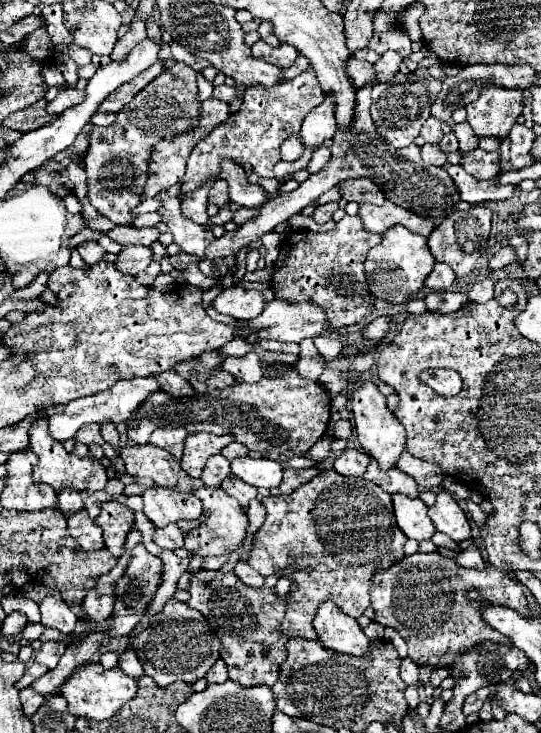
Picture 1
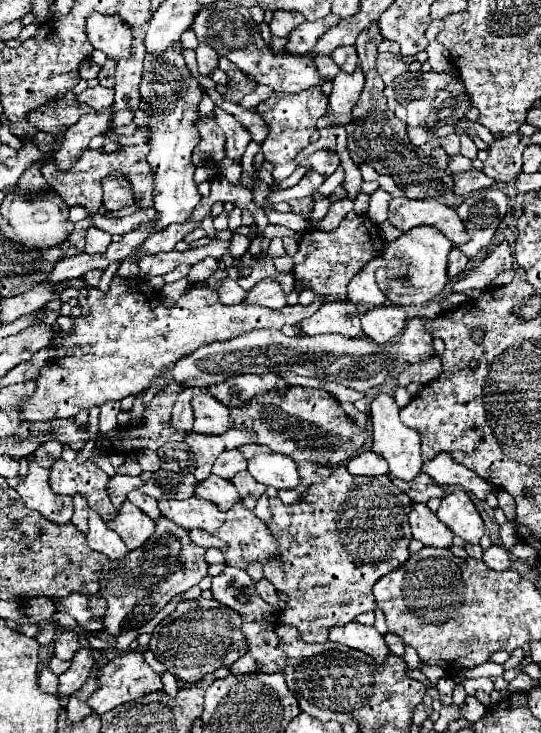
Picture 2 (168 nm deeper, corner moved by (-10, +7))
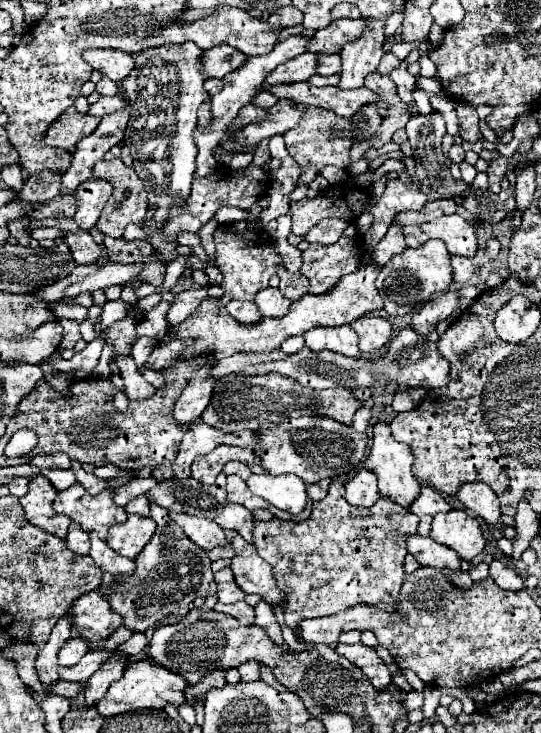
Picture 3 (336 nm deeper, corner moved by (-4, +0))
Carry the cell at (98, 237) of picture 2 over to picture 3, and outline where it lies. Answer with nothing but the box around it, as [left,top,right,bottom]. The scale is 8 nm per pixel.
[66,232,102,264]

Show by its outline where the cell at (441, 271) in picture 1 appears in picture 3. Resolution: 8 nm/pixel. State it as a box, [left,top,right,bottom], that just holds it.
[450,256,474,284]

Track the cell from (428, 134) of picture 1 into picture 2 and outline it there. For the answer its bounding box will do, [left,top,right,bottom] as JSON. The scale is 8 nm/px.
[442,135,460,155]

